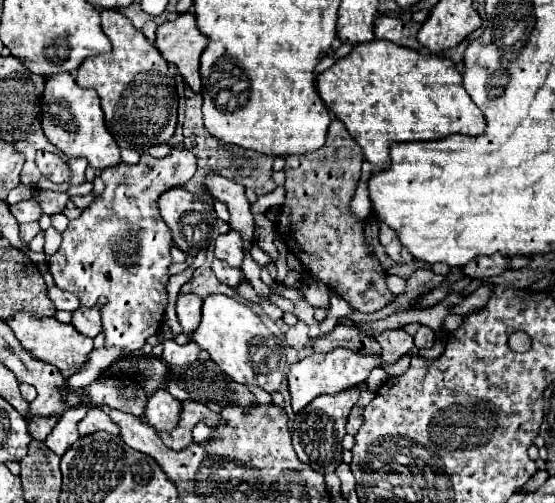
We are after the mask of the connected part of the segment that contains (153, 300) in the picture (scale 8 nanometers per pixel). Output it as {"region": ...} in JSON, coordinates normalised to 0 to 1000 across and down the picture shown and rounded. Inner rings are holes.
{"region":[[[310,294],[295,314],[277,314],[259,302],[241,330],[216,322],[202,334],[187,334],[180,350],[191,370],[187,382],[151,414],[144,433],[126,437],[123,453],[112,461],[112,489],[86,513],[86,533],[101,569],[137,584],[148,608],[173,608],[180,588],[191,592],[180,620],[195,692],[209,688],[245,700],[259,688],[267,668],[285,664],[295,640],[310,469],[285,425],[281,398],[295,378],[335,366],[350,342],[353,310],[332,294]],[[259,330],[274,330],[274,342],[259,346]],[[234,489],[241,497],[241,521],[227,525],[223,513],[234,509]]]}

